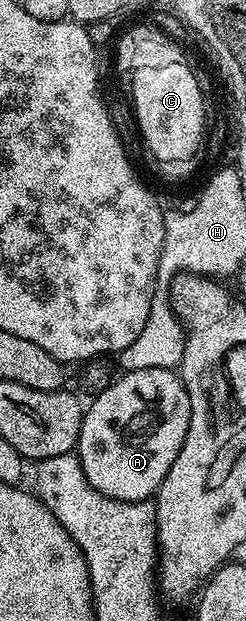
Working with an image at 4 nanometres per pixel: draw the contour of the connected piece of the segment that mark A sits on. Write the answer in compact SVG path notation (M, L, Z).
M132 369L116 376L109 387L94 394L92 401L95 402L91 406L86 406L77 444L77 456L85 479L89 479L101 495L109 495L109 499L145 501L154 498L159 484L165 475L169 475L169 467L173 467L173 459L177 459L189 431L191 408L182 377L175 369Z

